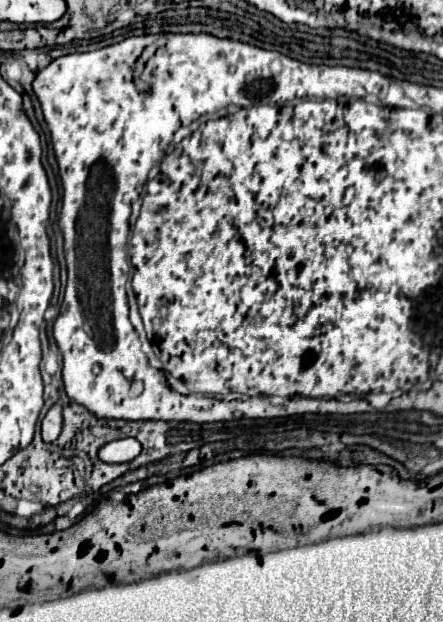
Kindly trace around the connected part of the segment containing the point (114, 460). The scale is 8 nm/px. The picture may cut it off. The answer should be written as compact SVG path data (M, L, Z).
M121 438L121 440L113 440L109 444L105 444L99 450L99 458L107 464L123 464L123 462L131 462L133 458L137 458L141 454L141 444L137 438Z

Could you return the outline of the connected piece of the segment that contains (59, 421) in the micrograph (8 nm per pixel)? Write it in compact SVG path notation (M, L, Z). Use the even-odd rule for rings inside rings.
M61 402L53 404L49 408L49 412L45 414L43 422L41 422L41 434L43 434L43 440L45 442L53 442L57 440L57 436L61 434L61 428L63 428L63 416L61 416Z

